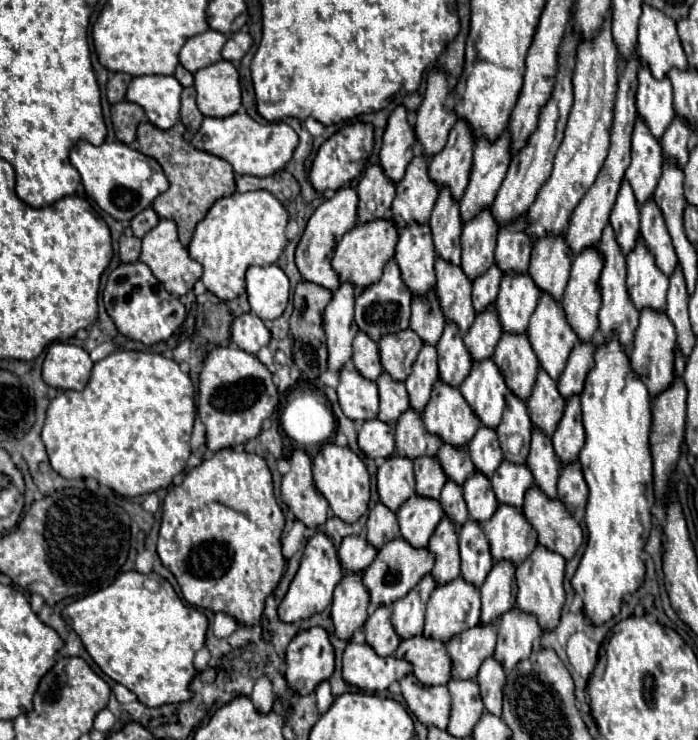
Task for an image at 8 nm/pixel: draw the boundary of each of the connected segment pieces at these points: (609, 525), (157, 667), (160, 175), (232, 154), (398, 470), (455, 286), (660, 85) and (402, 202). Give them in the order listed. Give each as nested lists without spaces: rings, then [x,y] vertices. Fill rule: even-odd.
[[[616,337],[596,347],[596,365],[586,377],[582,391],[582,417],[586,443],[578,455],[590,495],[586,505],[588,543],[572,577],[572,589],[584,603],[592,625],[616,617],[624,597],[644,583],[644,561],[640,553],[652,527],[650,507],[656,501],[652,485],[650,429],[652,409],[646,385],[632,373],[628,355]]]
[[[122,573],[106,589],[64,607],[62,619],[78,633],[94,663],[110,679],[136,693],[140,703],[160,707],[190,699],[188,685],[196,673],[192,661],[204,647],[208,619],[202,611],[184,605],[164,577]],[[146,579],[156,579],[158,589],[150,591]]]
[[[117,140],[98,146],[90,145],[88,141],[78,141],[70,151],[70,163],[78,169],[86,193],[98,203],[100,209],[118,221],[130,221],[168,189],[168,179],[156,159],[146,157]]]
[[[244,111],[234,113],[230,117],[214,119],[206,117],[198,133],[192,137],[192,145],[200,151],[206,151],[210,155],[216,155],[224,161],[228,161],[236,175],[252,175],[252,177],[268,177],[280,169],[286,167],[286,163],[292,159],[292,153],[298,145],[296,131],[278,121],[278,123],[258,123]]]
[[[392,453],[386,463],[378,467],[378,493],[388,509],[398,511],[398,507],[414,493],[412,459]]]
[[[436,257],[436,293],[446,319],[452,319],[460,331],[468,331],[476,311],[472,309],[472,281],[466,277],[462,267]]]
[[[642,63],[638,73],[638,93],[636,93],[636,107],[638,115],[648,125],[650,133],[660,139],[668,125],[674,119],[674,107],[672,107],[672,85],[668,77],[662,81],[656,81],[648,67]]]
[[[418,153],[402,181],[396,183],[396,197],[392,203],[392,219],[402,227],[408,221],[428,223],[428,217],[436,205],[440,183],[432,181],[428,175],[428,157]]]

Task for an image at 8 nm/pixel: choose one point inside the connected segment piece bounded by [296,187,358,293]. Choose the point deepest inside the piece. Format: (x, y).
(336, 215)

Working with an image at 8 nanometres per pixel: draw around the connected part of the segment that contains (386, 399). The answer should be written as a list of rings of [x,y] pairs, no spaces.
[[[386,371],[380,373],[380,377],[376,379],[378,391],[380,391],[380,413],[378,419],[386,421],[386,423],[394,423],[408,407],[408,391],[404,387],[402,381],[392,379]]]

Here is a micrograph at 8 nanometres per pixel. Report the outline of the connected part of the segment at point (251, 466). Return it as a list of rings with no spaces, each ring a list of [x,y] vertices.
[[[220,449],[188,471],[184,481],[168,491],[162,509],[158,555],[164,567],[174,573],[184,599],[194,607],[226,613],[234,617],[238,625],[256,625],[262,617],[266,597],[276,591],[286,571],[286,559],[282,555],[284,513],[276,503],[266,461],[246,451]]]

